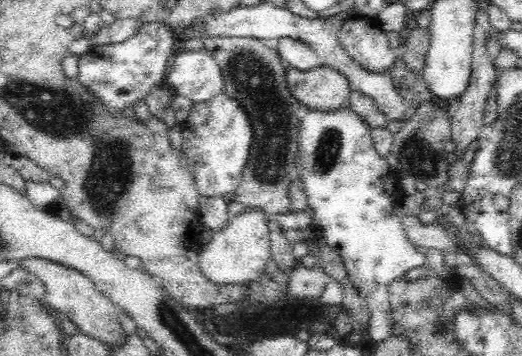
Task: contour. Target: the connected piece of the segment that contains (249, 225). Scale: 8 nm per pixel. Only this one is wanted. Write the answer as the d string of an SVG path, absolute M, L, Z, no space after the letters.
M249 208L241 214L230 216L227 224L221 230L214 231L212 238L205 242L201 252L198 254L200 269L205 273L205 277L209 281L219 283L219 285L227 284L244 284L249 283L264 273L265 266L269 262L270 255L270 231L272 224L265 217L265 212L260 208Z

